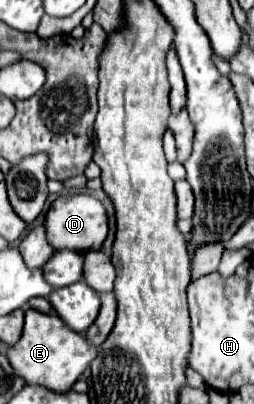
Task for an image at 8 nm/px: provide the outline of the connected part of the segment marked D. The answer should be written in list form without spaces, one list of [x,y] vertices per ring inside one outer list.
[[[84,193],[60,195],[48,209],[44,227],[48,231],[48,241],[52,243],[54,249],[68,247],[68,249],[84,253],[84,251],[102,247],[108,233],[108,217],[102,203],[92,195],[84,195]]]

